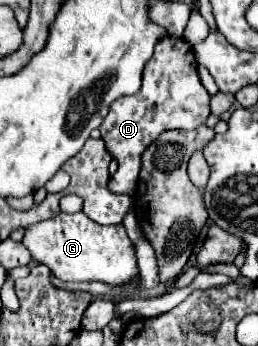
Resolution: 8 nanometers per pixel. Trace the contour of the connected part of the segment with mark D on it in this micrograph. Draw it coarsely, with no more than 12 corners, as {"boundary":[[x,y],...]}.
{"boundary":[[159,40],[141,90],[115,100],[101,138],[134,194],[143,150],[211,114],[191,44]]}

